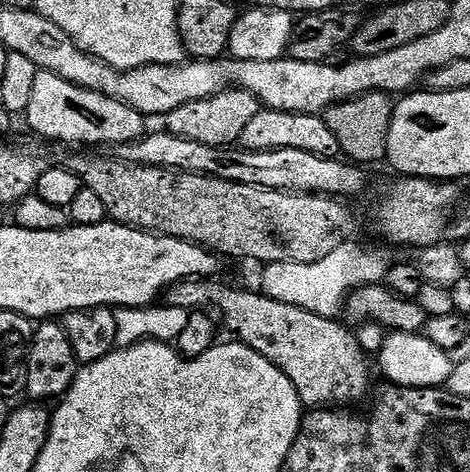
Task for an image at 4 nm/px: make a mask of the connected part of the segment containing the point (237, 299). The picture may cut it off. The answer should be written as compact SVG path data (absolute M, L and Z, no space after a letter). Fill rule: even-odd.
M189 278L172 284L166 289L165 305L189 312L205 312L221 325L223 322L230 333L227 335L260 352L264 360L276 364L276 368L292 380L292 388L296 388L303 407L342 408L365 396L370 386L370 370L366 367L368 355L349 325L318 316L296 303L272 299L257 289L237 290L214 281L218 280Z

